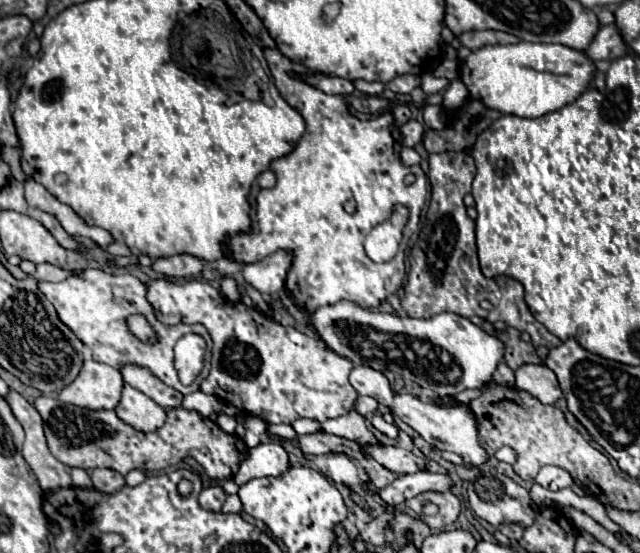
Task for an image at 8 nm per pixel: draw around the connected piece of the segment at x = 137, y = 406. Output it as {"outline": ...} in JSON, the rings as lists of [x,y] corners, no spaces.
{"outline":[[[124,384],[122,388],[122,398],[116,406],[116,414],[120,420],[142,432],[152,432],[162,428],[166,420],[164,408],[146,394],[142,394],[140,390],[132,388],[130,384]]]}

